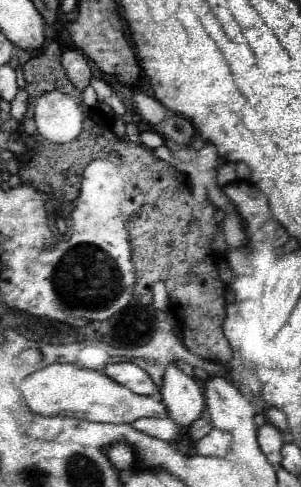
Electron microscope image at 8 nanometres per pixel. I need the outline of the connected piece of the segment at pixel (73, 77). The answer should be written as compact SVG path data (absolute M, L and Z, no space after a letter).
M63 48L61 64L67 72L67 78L73 82L73 86L83 92L89 86L89 80L91 80L89 60L75 48Z

